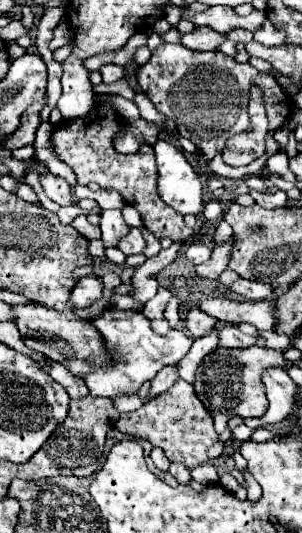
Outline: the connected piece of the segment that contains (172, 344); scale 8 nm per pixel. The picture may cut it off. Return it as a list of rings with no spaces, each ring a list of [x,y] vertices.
[[[107,308],[99,318],[93,320],[93,326],[101,332],[105,338],[105,346],[111,354],[113,366],[111,368],[99,368],[85,376],[85,384],[89,388],[91,396],[109,396],[117,398],[119,394],[137,394],[141,384],[149,378],[155,378],[155,374],[167,366],[177,364],[191,348],[193,338],[189,338],[181,330],[169,330],[165,336],[159,336],[151,330],[147,318],[141,312],[129,312],[119,308]]]

